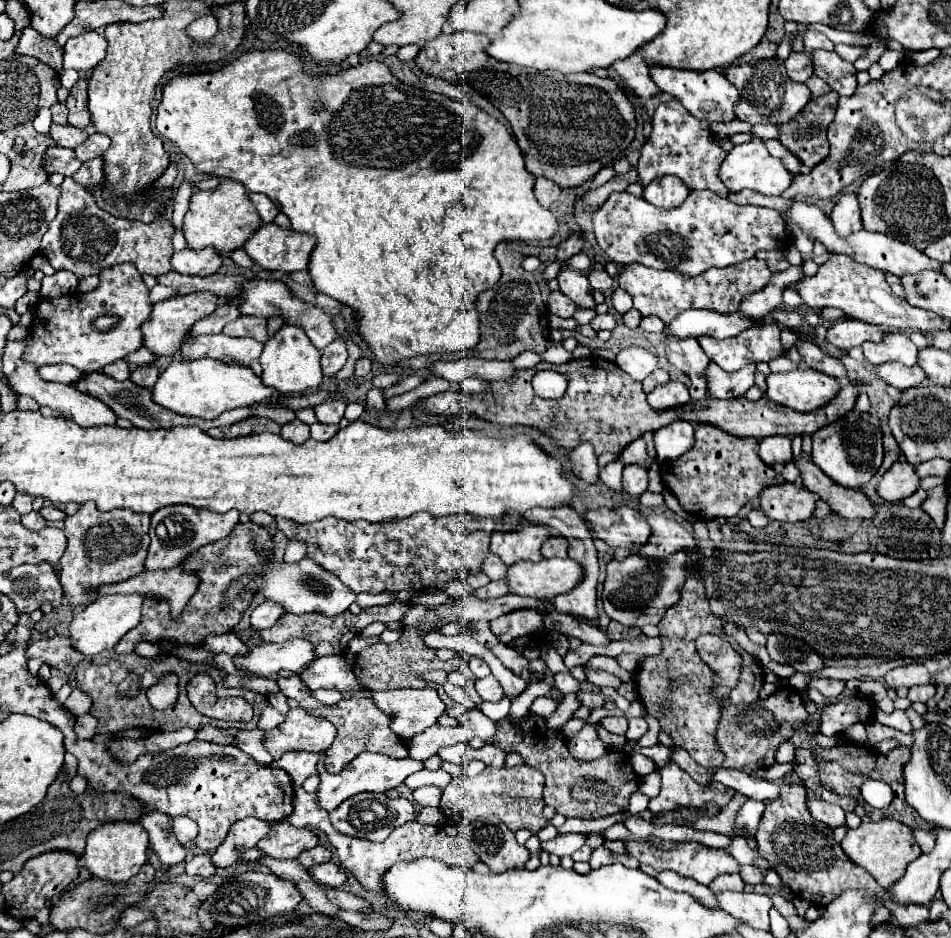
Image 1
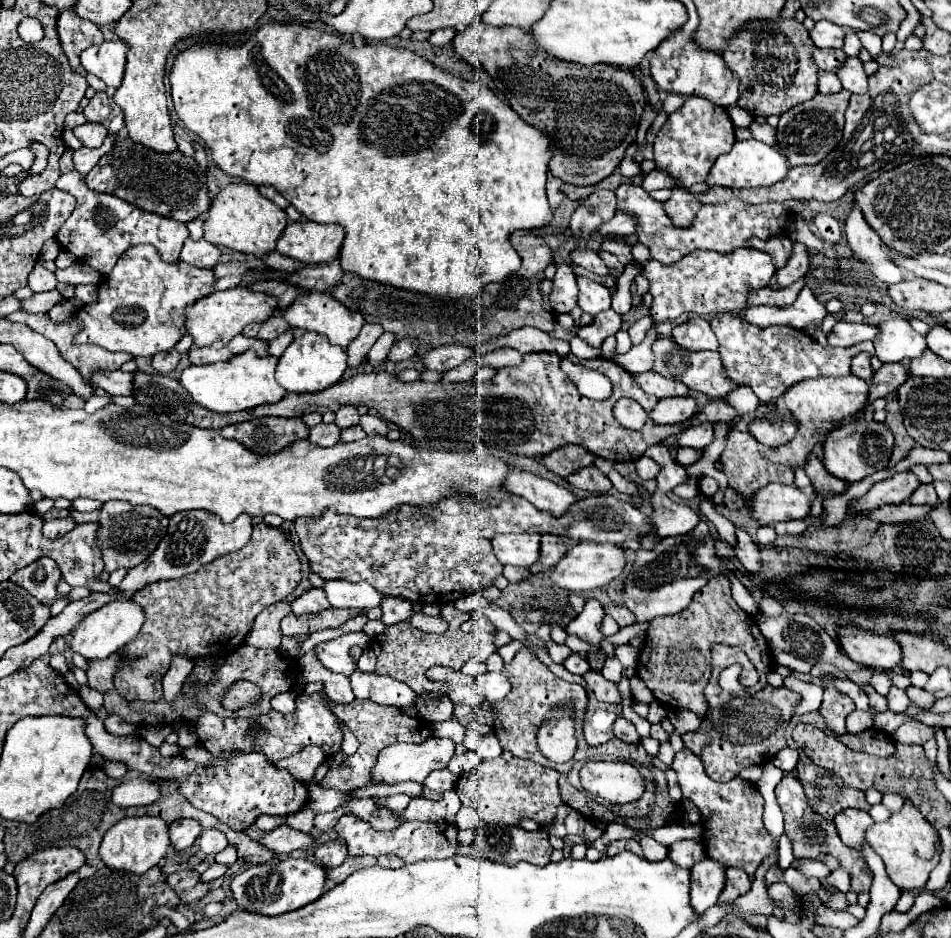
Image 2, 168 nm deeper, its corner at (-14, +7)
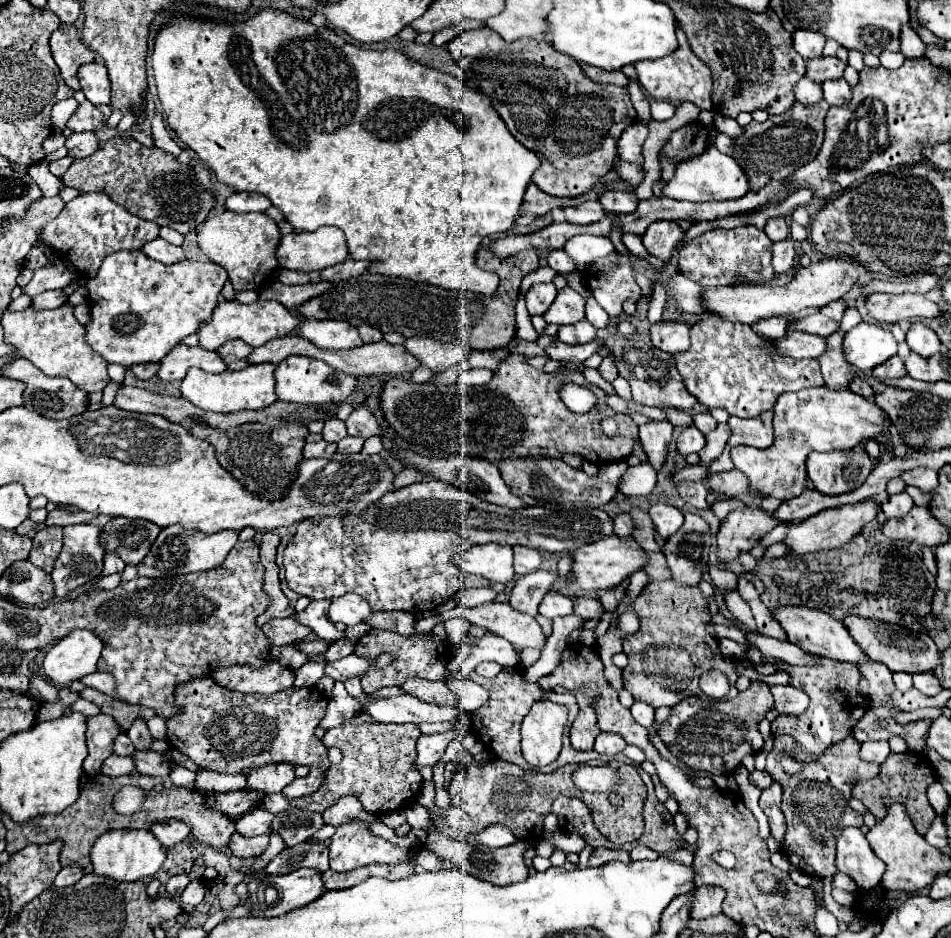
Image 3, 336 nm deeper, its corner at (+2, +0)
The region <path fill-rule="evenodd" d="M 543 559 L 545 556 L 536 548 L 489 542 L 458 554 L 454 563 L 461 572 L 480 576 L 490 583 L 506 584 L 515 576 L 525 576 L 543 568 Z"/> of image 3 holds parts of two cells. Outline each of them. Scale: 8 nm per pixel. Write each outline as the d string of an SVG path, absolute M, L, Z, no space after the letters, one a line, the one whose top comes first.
M489 542L472 546L471 549L458 554L454 558L454 563L461 572L480 576L490 583L506 584L513 581L516 576L513 559L513 545Z
M513 545L513 568L516 576L525 576L543 568L542 560L545 559L538 549L529 546Z

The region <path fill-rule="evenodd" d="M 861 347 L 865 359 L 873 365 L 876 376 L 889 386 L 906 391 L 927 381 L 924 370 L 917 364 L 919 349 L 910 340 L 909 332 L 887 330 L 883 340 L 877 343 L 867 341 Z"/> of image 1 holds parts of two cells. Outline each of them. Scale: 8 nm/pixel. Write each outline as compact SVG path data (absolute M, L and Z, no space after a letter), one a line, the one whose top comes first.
M887 330L883 340L875 343L867 341L861 344L865 359L872 365L897 361L904 366L915 366L919 349L909 338L909 332Z
M891 361L873 365L873 367L880 380L900 391L906 391L908 388L921 385L927 381L924 370L917 363L915 366L908 367L897 361Z

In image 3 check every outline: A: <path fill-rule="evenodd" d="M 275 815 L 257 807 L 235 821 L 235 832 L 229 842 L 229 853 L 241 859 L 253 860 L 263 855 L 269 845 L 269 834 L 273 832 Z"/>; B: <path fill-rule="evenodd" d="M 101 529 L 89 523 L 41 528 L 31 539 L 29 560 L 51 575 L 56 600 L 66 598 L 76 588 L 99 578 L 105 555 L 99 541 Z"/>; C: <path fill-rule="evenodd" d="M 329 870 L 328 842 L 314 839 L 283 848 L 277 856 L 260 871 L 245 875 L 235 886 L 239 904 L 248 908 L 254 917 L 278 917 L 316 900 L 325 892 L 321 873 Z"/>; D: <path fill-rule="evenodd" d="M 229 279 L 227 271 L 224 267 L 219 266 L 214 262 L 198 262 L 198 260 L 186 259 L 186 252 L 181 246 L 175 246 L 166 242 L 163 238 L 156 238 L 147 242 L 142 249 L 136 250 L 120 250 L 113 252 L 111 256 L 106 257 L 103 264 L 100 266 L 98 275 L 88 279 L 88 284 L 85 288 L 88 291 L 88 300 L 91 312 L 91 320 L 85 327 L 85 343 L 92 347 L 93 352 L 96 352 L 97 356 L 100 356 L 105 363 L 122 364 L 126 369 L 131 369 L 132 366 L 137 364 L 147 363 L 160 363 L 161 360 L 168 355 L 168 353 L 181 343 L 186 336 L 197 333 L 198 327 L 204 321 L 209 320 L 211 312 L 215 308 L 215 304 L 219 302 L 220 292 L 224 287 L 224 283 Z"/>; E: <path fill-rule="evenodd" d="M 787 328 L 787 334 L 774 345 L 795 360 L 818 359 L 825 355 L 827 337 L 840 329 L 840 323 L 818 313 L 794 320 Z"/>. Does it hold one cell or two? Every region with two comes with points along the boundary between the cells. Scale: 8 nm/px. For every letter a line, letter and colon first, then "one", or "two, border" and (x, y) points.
A: two, border (235, 832), (237, 831), (246, 837), (263, 833), (268, 835)
B: two, border (63, 527), (61, 547), (54, 558), (51, 574)
C: two, border (263, 869), (268, 873), (280, 874), (300, 867), (309, 867), (316, 869), (320, 873)
D: two, border (140, 249), (162, 263), (171, 264), (186, 260)
E: two, border (788, 331), (816, 333), (826, 337)

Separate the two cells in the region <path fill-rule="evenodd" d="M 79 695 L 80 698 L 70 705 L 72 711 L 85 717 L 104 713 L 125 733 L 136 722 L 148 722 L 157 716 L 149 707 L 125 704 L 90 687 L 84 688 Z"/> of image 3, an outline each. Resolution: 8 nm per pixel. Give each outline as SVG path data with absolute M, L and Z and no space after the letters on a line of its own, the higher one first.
M90 687L84 688L79 695L82 699L100 707L101 713L112 717L116 721L117 727L120 727L121 731L125 733L136 722L148 722L157 716L149 707L125 704Z
M81 697L78 698L73 704L70 705L72 711L76 711L79 714L86 716L92 716L96 714L101 714L100 707L96 707L93 702L86 701Z

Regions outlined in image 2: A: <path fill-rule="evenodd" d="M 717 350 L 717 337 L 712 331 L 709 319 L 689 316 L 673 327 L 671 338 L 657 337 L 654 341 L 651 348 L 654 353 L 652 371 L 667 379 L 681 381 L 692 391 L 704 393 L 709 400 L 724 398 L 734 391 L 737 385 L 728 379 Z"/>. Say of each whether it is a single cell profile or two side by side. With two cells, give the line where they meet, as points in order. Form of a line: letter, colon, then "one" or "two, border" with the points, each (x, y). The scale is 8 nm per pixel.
A: two, border (670, 338), (682, 347), (691, 350), (716, 350)

